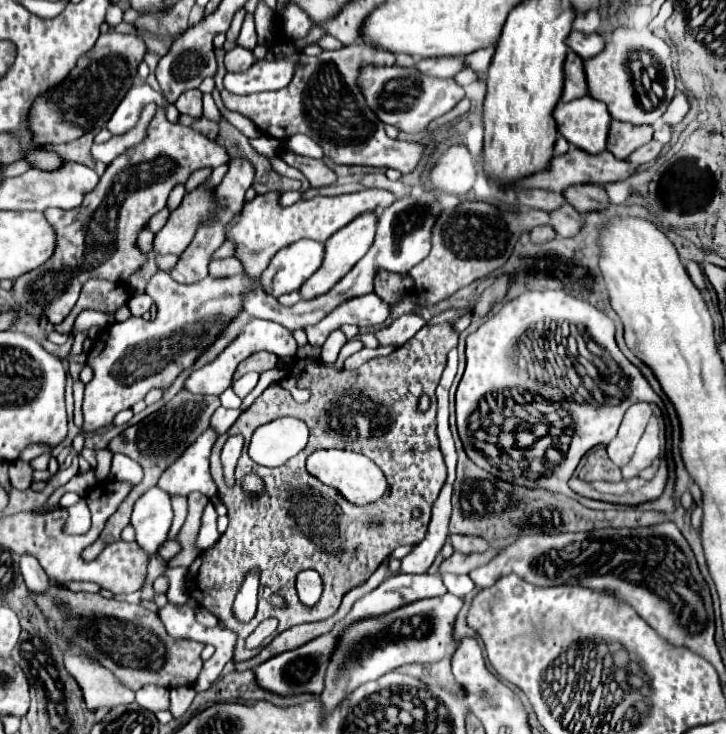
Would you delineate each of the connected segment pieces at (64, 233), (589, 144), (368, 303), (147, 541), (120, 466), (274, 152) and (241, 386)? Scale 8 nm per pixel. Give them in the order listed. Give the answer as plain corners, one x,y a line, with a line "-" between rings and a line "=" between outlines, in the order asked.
157,108
157,116
151,120
149,136
143,144
113,160
97,188
85,196
79,208
47,208
43,212
57,232
55,252
43,266
15,280
13,294
19,294
17,304
25,308
27,316
41,318
45,312
51,324
61,324
77,302
81,286
91,278
89,272
105,280
129,278
145,262
145,256
135,246
137,232
153,214
165,208
169,192
177,184
185,184
195,170
217,168
221,164
229,164
229,154
221,144
209,140
191,126
171,124
163,108
=
585,96
573,102
559,102
553,116
559,132
569,144
589,154
599,154
605,150
609,124
613,118
599,100
=
377,294
357,296
353,300
345,300
345,304
337,306
329,316
325,316
319,324
305,328
309,344
321,346
329,332
337,330
341,324
355,324
355,326
373,326
381,324
389,316
389,304
385,304
=
153,486
135,502
131,526
137,532
137,544
147,556
153,556
157,548
167,540
171,522
171,500
167,492
161,492
161,488
=
113,454
113,464
111,464
111,476
113,474
143,474
141,466
131,460
129,456
123,454
=
262,135
249,140
251,146
262,155
270,158
278,156
282,151
282,144
279,140
=
249,372
249,374
245,374
245,376
241,376
239,380
233,382
233,390
235,390
241,398
245,398
245,396
255,388
257,380
259,380
259,374
257,374
257,372

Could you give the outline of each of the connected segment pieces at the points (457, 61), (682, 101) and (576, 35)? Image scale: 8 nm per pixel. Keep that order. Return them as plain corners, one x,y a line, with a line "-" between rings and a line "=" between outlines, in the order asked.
425,58
425,60
419,60
415,68
425,76
453,78
463,68
463,60
461,58
=
677,92
675,94
675,98
671,100
671,104
669,104
669,108
667,108
667,112
663,114
663,122
665,124
669,124
669,126
675,126
675,124
679,124
681,120
683,120
683,116
687,114
687,110
689,110
689,102
687,102
687,96
683,94
683,92
=
573,30
569,34
569,48
583,60
597,56
605,48
605,38
601,34
583,34

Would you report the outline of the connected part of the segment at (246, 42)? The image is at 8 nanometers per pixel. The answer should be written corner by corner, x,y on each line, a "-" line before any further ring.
253,14
245,16
245,22
243,22
241,34
237,38
237,44
243,46
243,48
247,48
247,50
253,50
257,46
257,42
255,42
255,26
253,26

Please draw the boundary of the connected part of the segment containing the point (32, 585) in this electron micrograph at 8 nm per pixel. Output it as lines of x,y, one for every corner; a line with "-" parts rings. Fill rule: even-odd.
23,554
19,560
19,566
21,566
21,574
25,578
25,584
31,592
45,592
47,590
49,578
47,578
45,570
41,568
41,564
35,556

